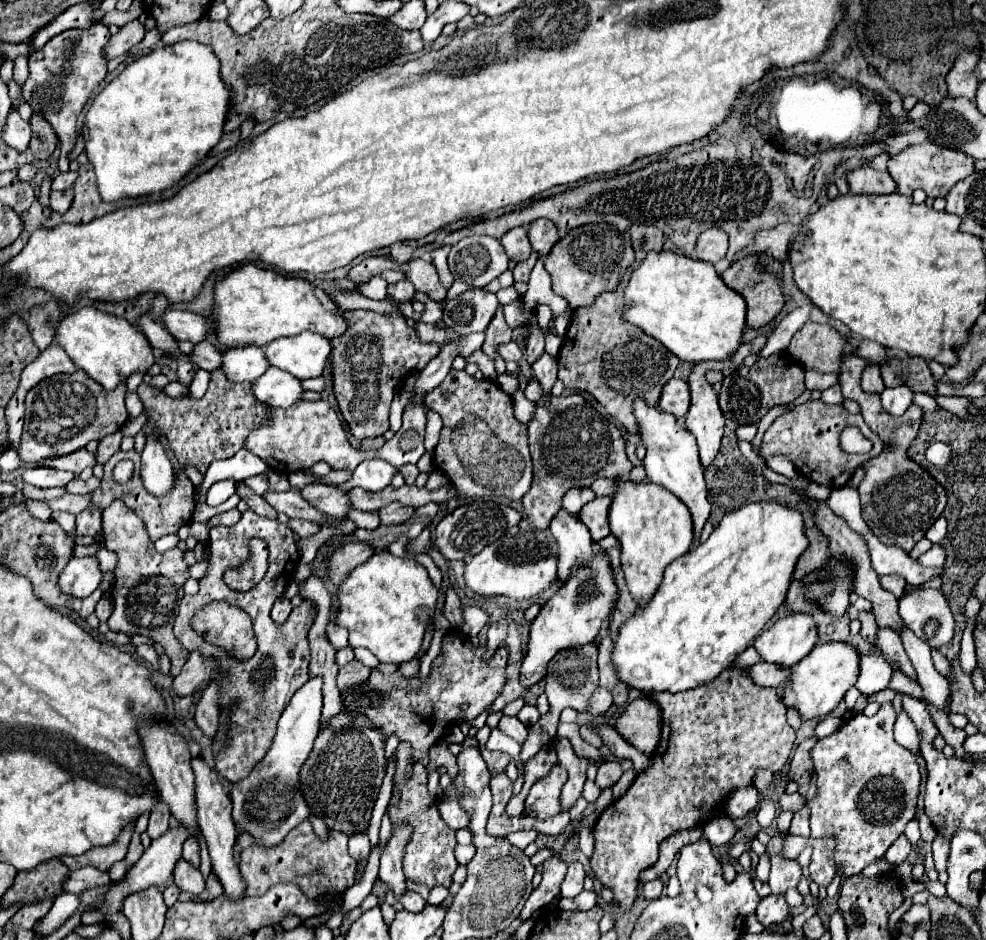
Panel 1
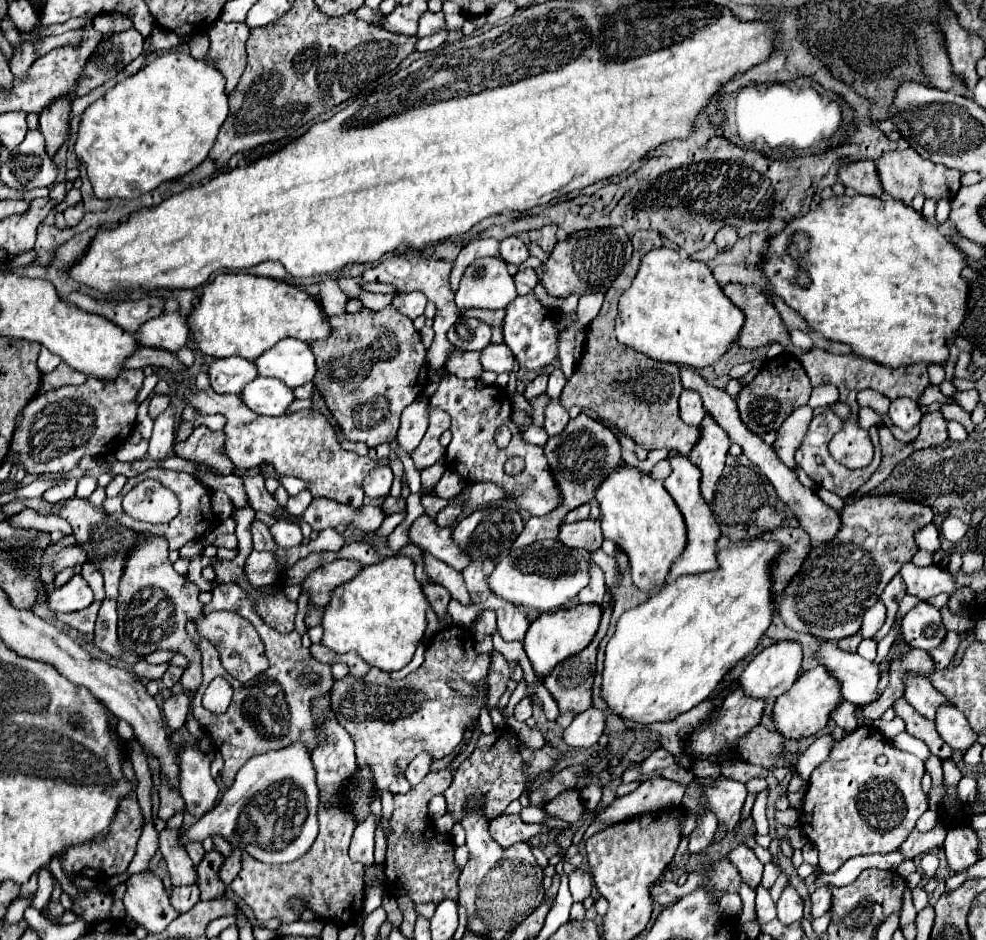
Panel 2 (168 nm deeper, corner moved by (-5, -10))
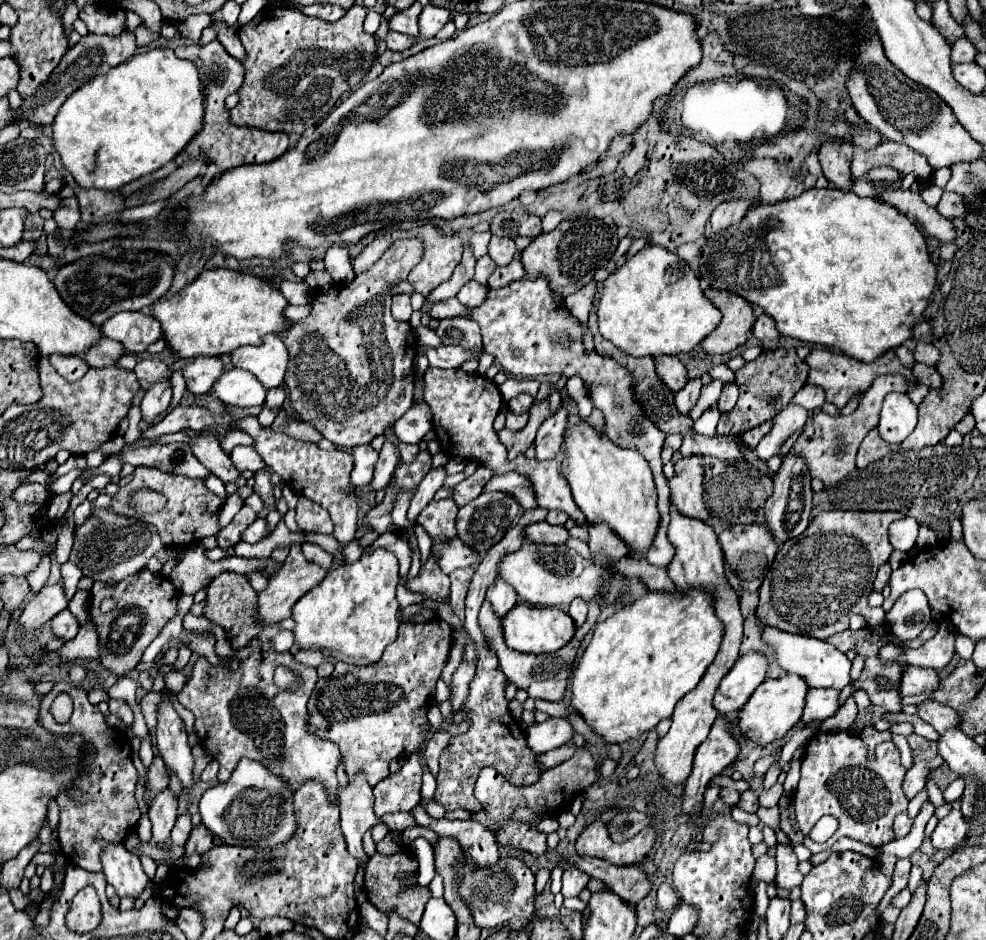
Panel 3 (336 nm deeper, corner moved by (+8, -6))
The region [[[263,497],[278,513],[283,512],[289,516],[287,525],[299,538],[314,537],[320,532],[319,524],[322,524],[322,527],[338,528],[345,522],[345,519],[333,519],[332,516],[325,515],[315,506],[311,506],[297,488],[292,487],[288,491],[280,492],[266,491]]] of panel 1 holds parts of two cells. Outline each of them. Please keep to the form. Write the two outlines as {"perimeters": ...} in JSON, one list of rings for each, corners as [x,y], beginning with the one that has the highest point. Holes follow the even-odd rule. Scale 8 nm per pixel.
{"perimeters":[[[[292,487],[288,491],[280,492],[266,491],[263,497],[278,513],[283,512],[290,519],[309,520],[316,524],[322,524],[322,527],[327,528],[338,528],[345,522],[345,519],[333,519],[332,516],[325,515],[315,506],[311,506],[300,495],[300,491],[297,488]]],[[[290,519],[287,525],[292,529],[294,535],[298,535],[299,538],[314,537],[321,529],[319,524],[309,520]]]]}

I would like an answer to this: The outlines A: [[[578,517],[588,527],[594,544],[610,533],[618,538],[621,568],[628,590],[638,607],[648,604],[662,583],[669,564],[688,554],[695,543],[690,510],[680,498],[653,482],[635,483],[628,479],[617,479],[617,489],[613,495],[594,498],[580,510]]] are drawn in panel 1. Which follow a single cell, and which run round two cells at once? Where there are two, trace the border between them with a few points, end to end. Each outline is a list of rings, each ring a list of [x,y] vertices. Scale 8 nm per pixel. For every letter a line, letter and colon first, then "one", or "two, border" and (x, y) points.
A: two, border (611, 496), (611, 503), (608, 506), (608, 526), (611, 532)

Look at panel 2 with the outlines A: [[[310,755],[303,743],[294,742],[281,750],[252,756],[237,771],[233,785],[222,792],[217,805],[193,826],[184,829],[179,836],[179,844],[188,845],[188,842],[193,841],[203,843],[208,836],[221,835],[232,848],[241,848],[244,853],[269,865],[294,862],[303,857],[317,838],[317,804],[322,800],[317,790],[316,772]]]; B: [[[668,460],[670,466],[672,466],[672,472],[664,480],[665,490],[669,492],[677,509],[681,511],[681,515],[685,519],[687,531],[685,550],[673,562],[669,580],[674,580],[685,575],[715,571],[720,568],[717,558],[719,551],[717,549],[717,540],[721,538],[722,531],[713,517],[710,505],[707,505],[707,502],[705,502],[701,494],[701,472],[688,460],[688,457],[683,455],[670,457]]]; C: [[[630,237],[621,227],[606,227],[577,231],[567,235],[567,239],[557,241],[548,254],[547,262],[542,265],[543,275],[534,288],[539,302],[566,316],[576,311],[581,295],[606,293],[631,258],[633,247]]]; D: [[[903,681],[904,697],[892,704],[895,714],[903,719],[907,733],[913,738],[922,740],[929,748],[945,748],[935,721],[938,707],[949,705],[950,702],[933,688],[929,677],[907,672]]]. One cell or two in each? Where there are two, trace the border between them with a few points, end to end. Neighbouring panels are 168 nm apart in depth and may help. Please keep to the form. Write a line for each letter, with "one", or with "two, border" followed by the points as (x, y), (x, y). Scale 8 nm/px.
A: one
B: one
C: two, border (540, 281), (550, 295), (564, 298), (569, 294), (575, 293), (579, 297)
D: two, border (904, 697), (919, 713), (934, 721)

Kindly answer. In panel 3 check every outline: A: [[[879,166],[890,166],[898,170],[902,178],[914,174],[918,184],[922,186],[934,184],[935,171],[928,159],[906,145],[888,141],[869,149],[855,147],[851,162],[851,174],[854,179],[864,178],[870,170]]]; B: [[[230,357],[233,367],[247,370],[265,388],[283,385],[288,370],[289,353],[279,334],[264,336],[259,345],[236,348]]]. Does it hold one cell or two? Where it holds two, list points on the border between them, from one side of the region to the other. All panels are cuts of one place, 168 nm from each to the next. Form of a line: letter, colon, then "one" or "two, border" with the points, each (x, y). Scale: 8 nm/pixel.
A: one
B: one

